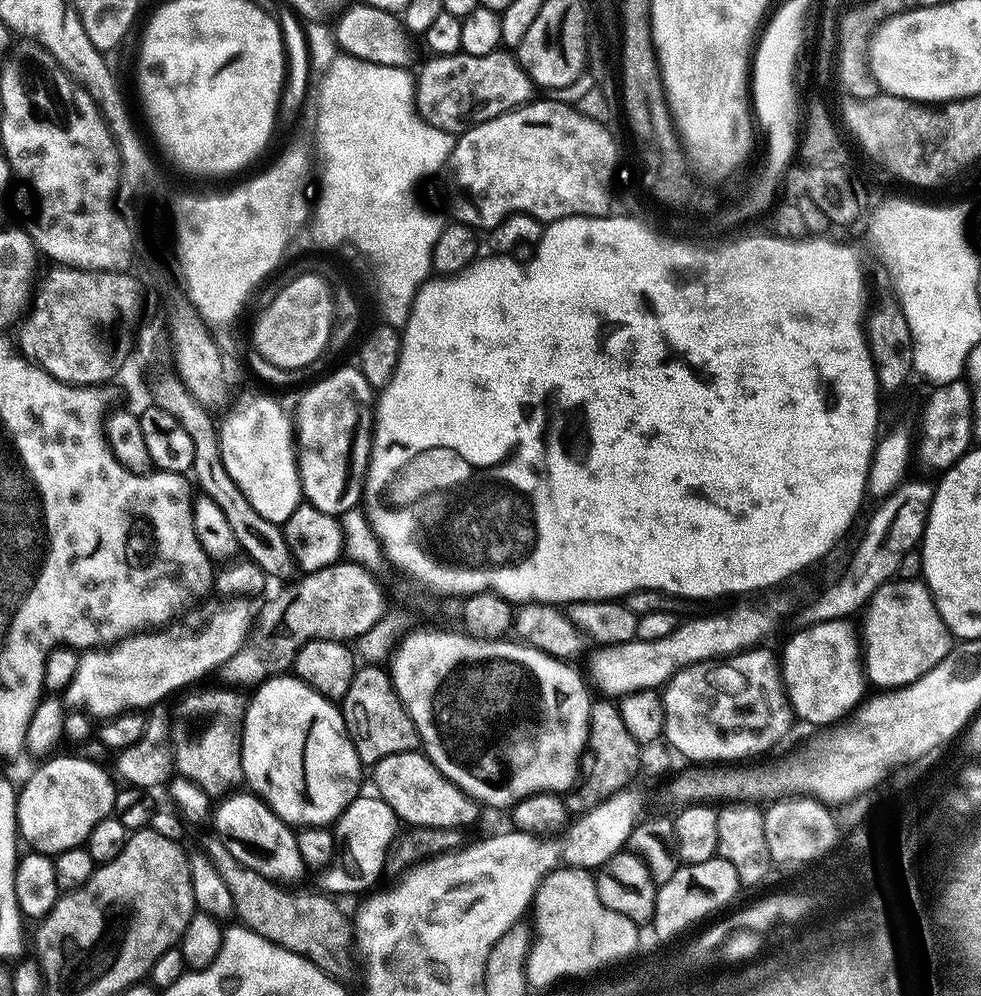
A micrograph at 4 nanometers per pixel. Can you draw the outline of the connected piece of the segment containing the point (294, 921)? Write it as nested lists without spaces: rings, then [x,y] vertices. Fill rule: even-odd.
[[[209,834],[201,849],[229,887],[235,915],[245,927],[272,944],[298,956],[304,956],[333,979],[344,980],[354,960],[354,926],[351,919],[329,895],[313,892],[290,892],[277,881],[242,866],[215,834]]]

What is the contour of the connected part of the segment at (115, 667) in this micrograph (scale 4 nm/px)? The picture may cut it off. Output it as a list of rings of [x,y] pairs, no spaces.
[[[228,598],[223,603],[221,608],[216,608],[209,614],[208,621],[201,628],[196,628],[193,632],[188,628],[172,628],[169,632],[141,630],[117,640],[114,644],[81,651],[78,670],[62,692],[65,705],[72,710],[83,710],[93,718],[107,718],[116,716],[119,712],[145,710],[144,708],[150,707],[151,704],[166,699],[171,692],[179,693],[192,686],[187,684],[192,684],[195,680],[210,675],[211,672],[213,675],[231,656],[238,654],[238,650],[248,639],[254,623],[254,606],[252,610],[251,599]]]

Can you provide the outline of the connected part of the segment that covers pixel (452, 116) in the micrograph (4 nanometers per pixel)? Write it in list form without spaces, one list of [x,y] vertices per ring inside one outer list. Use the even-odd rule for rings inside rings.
[[[504,50],[475,56],[456,52],[453,56],[432,56],[414,76],[416,115],[430,126],[459,134],[476,124],[498,118],[529,103],[534,96],[532,79]]]

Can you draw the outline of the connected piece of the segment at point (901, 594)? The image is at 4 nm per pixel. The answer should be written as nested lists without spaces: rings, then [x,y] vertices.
[[[893,578],[883,584],[863,609],[862,665],[869,685],[893,690],[912,684],[926,674],[954,647],[954,637],[942,622],[928,585],[920,580]]]

